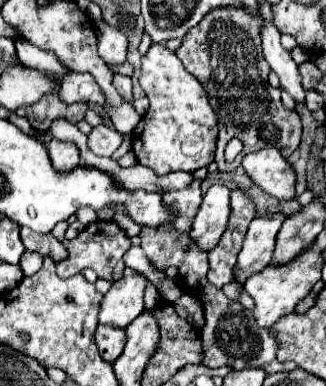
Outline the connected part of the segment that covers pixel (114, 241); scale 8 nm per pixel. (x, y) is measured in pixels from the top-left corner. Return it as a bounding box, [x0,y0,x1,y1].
[56,221,132,283]

